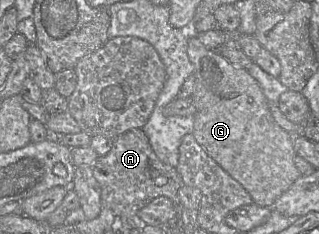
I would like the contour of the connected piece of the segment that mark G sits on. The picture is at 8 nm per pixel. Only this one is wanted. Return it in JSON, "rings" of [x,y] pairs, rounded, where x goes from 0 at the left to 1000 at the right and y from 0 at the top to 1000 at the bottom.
{"rings":[[[592,141],[586,231],[608,282],[611,355],[599,419],[614,462],[605,538],[611,598],[765,799],[799,872],[853,889],[859,863],[944,752],[925,705],[922,581],[862,521],[834,410],[774,295],[740,286],[696,235],[649,209],[611,141]]]}

